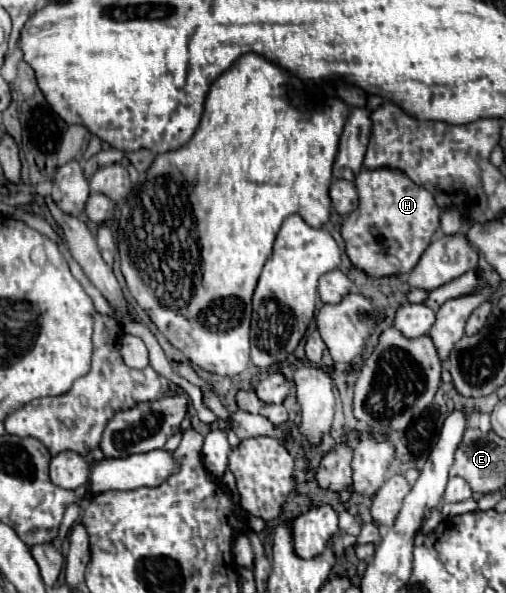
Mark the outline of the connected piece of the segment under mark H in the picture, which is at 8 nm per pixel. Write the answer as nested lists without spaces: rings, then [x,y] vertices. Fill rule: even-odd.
[[[363,169],[355,177],[355,187],[361,205],[341,225],[347,257],[359,271],[375,279],[411,273],[441,223],[441,209],[433,195],[425,187],[415,185],[403,173],[391,169]],[[391,237],[395,247],[389,245]]]

